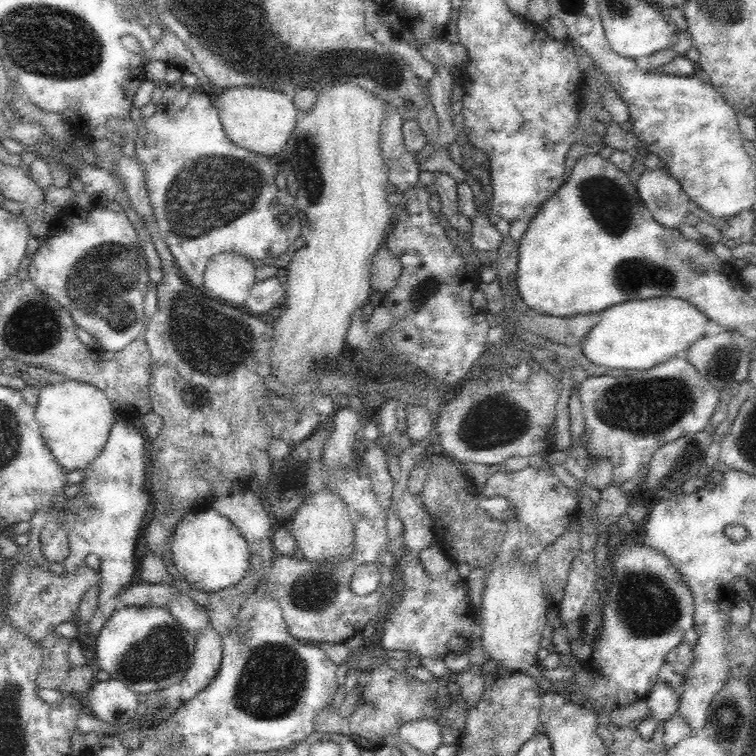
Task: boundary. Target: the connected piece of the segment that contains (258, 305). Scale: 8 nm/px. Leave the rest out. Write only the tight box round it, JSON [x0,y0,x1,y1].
[244,275,284,314]

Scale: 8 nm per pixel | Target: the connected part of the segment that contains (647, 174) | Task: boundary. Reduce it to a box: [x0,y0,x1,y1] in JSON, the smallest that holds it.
[635,170,690,228]

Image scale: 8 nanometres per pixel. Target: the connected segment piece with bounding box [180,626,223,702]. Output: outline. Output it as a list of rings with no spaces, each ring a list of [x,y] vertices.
[[[212,629],[203,631],[197,638],[193,662],[184,674],[181,684],[182,702],[194,698],[216,678],[220,672],[223,658],[223,640]]]

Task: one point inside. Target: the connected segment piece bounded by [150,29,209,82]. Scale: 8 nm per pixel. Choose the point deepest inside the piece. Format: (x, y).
(169, 48)

